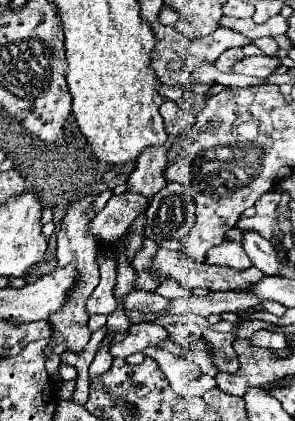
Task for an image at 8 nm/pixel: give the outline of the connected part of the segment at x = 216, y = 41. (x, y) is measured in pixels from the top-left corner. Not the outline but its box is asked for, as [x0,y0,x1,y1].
[187,27,251,67]

